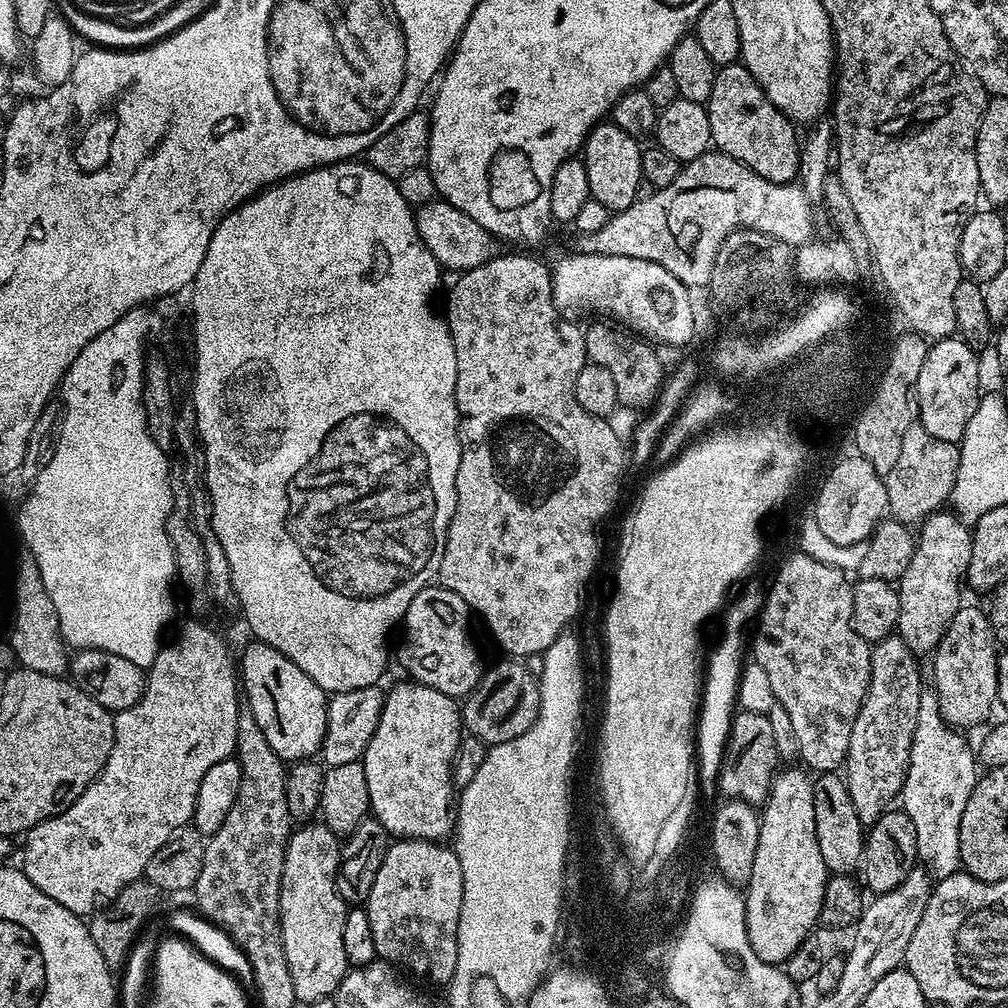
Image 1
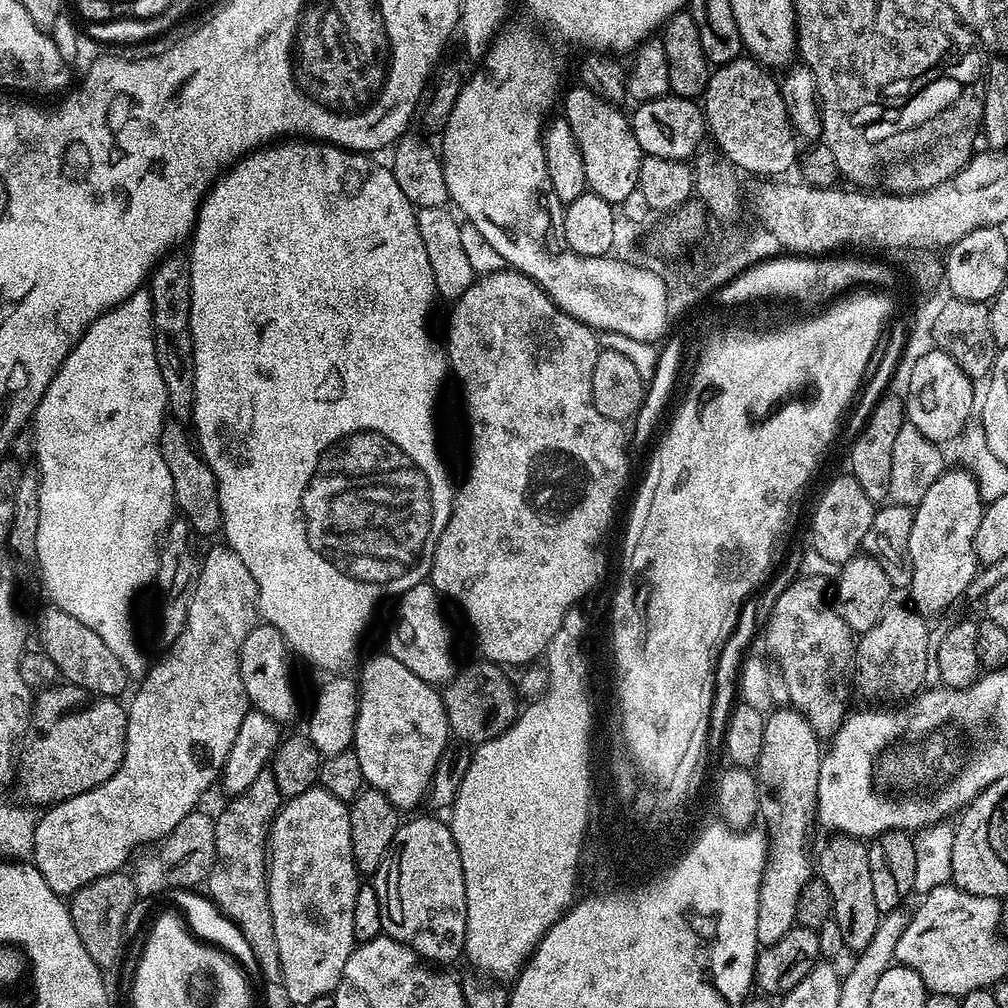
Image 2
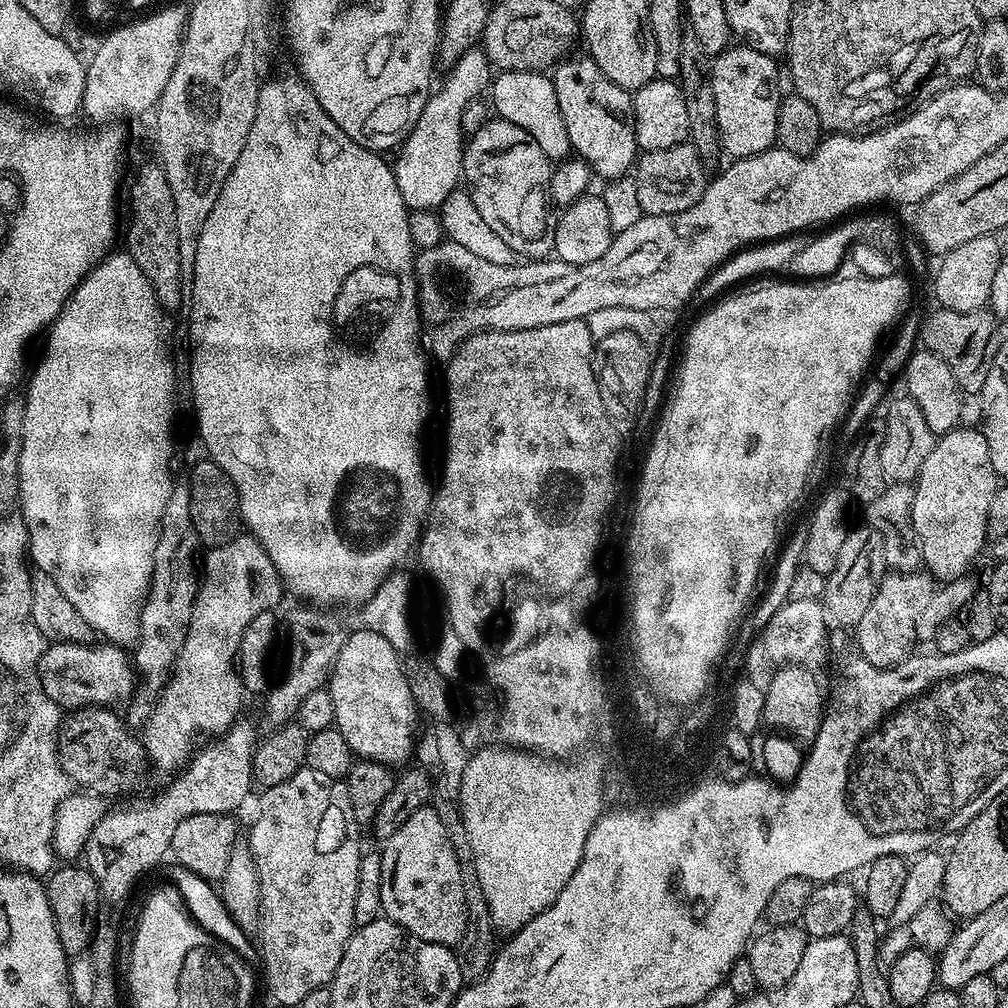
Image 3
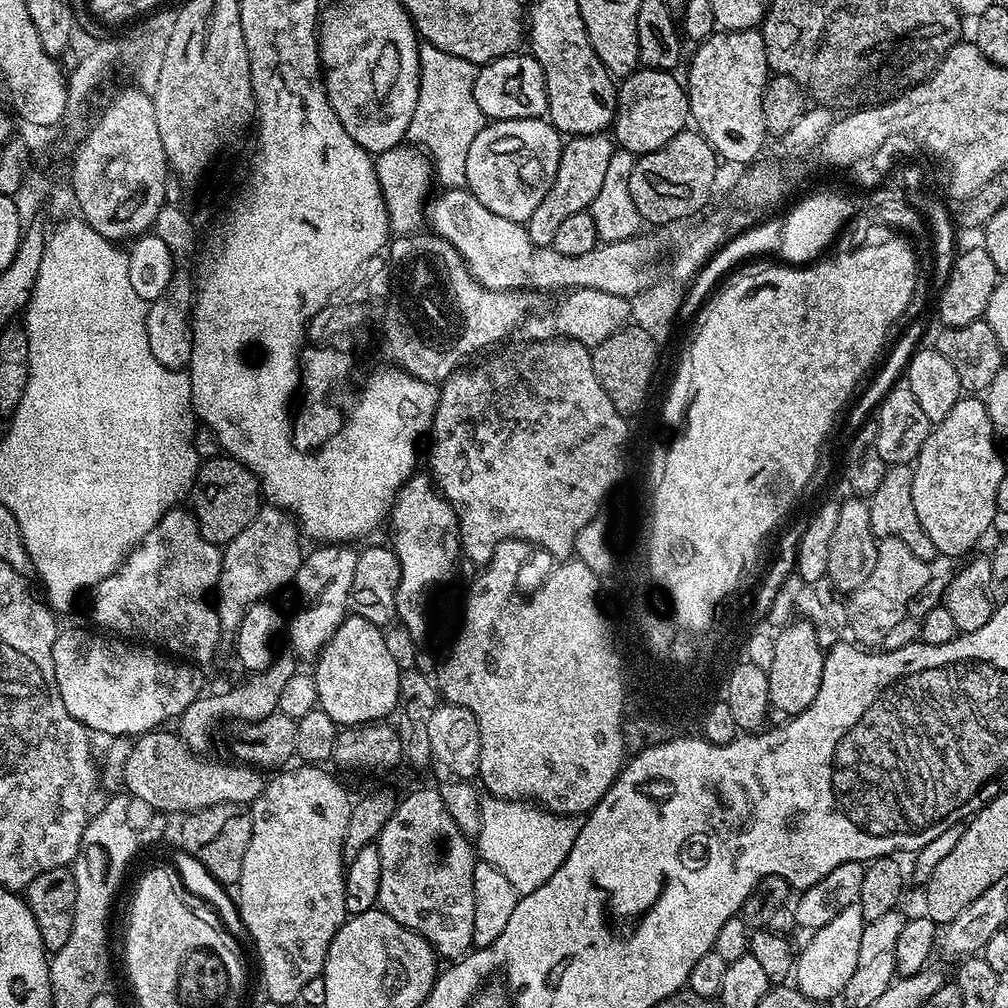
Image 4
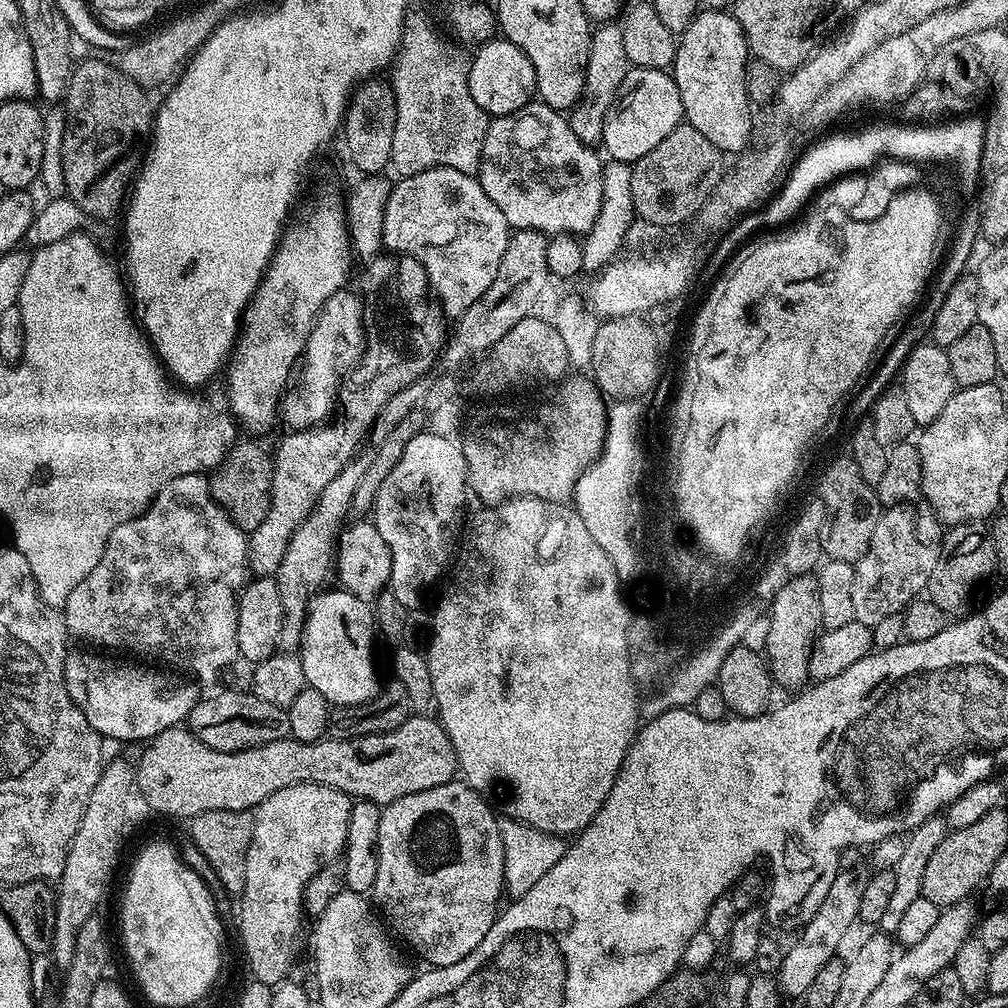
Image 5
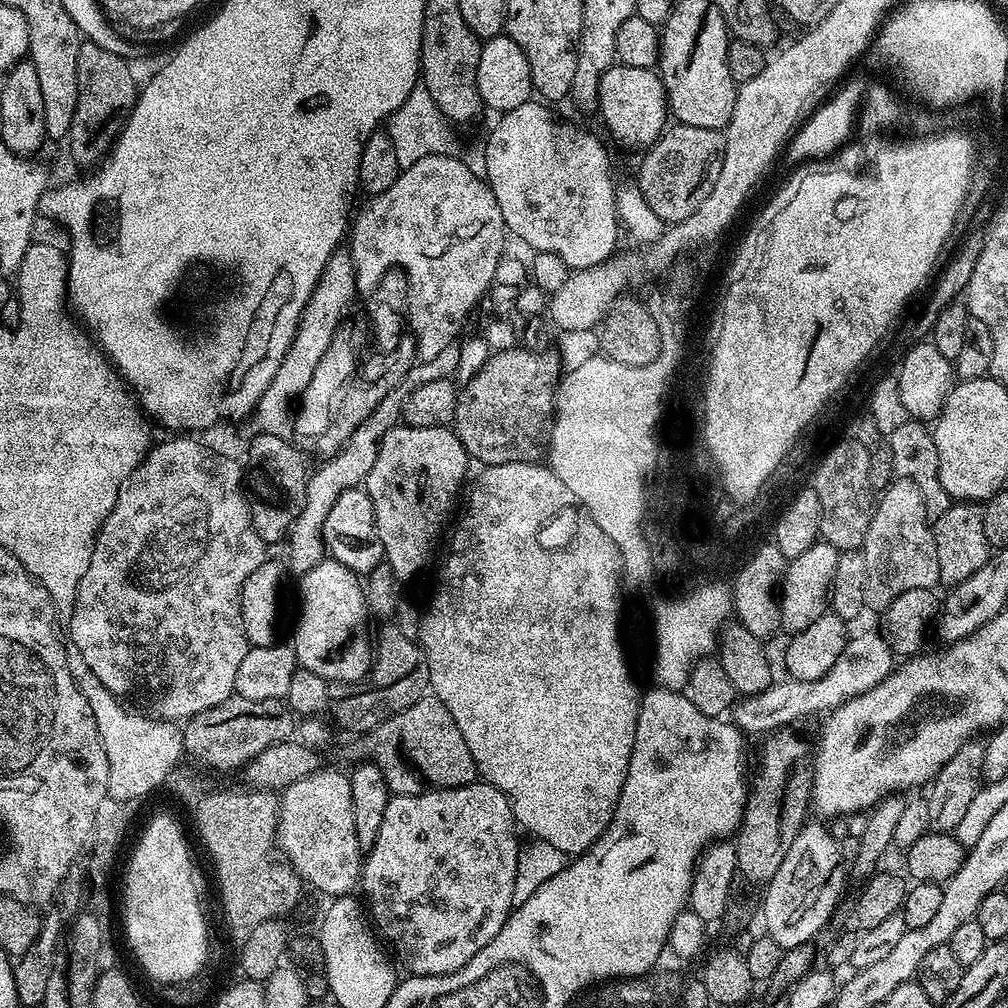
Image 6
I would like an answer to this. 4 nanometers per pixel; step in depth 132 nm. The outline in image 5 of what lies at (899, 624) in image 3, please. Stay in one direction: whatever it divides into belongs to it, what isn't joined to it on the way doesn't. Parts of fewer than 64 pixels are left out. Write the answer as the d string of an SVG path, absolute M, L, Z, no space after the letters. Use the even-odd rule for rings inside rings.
M888 506L883 509L874 522L874 535L866 554L854 565L854 614L855 620L869 626L877 626L891 616L899 617L904 609L927 589L930 578L938 563L937 549L918 542L916 518L913 509L908 506Z

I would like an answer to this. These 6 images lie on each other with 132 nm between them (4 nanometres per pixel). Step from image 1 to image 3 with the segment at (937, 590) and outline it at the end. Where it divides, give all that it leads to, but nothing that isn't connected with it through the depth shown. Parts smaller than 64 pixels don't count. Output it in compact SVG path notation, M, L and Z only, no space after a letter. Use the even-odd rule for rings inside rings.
M964 427L951 428L937 439L930 454L926 454L926 462L922 462L922 470L914 481L916 493L912 507L912 525L916 531L916 542L924 555L923 567L940 582L952 581L962 576L976 555L985 551L986 541L989 539L990 498L994 498L998 487L994 462L990 462L990 446L983 431L979 427Z

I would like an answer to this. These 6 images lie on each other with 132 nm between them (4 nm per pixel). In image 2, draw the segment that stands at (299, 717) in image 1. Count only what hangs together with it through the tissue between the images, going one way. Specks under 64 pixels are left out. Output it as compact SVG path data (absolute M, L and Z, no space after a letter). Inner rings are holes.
M263 622L257 623L250 634L246 634L246 642L242 642L240 651L240 673L251 707L277 722L292 720L296 716L296 688L292 685L292 664L288 661L288 656L290 657L290 649L285 644L282 633L272 624Z

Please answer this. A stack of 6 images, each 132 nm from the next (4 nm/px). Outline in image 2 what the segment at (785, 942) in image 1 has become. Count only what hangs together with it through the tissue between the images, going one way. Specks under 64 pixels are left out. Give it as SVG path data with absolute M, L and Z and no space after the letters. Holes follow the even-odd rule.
M791 706L777 707L767 713L762 730L762 750L756 759L754 771L761 781L768 780L772 793L762 800L762 820L768 823L770 847L764 861L764 873L758 890L758 942L761 946L773 944L782 938L796 924L796 907L798 894L802 894L802 886L814 876L814 856L808 853L808 835L812 832L812 824L817 823L816 803L818 802L818 774L820 773L820 757L822 740L816 731L806 722L803 714Z

